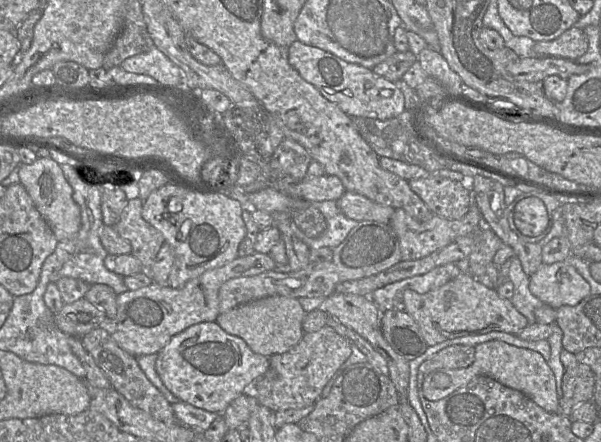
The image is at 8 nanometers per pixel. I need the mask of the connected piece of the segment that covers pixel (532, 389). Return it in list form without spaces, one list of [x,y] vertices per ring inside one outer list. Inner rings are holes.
[[[499,340],[481,343],[476,345],[474,348],[475,359],[470,366],[458,369],[436,370],[445,373],[451,379],[449,387],[444,389],[433,387],[433,372],[426,377],[423,383],[423,394],[427,400],[441,400],[458,388],[467,385],[475,377],[488,376],[506,387],[523,393],[546,412],[559,412],[559,397],[556,393],[555,375],[547,361],[539,352],[516,347]]]

